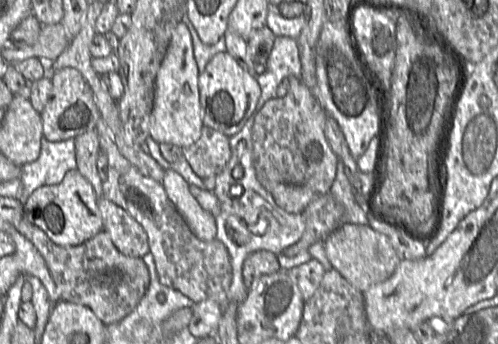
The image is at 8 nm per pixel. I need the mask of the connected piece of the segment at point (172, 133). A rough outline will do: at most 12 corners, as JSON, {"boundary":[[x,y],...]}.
{"boundary":[[190,29],[173,32],[149,135],[184,148],[204,127]]}

